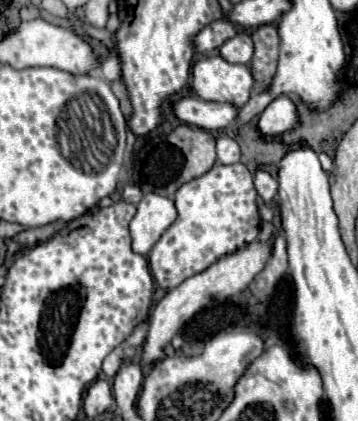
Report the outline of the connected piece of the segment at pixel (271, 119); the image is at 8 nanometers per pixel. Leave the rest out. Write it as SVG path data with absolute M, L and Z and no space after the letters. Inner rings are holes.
M282 95L276 101L272 101L264 109L260 123L258 123L258 127L264 135L280 135L296 125L298 125L298 113L288 95Z

